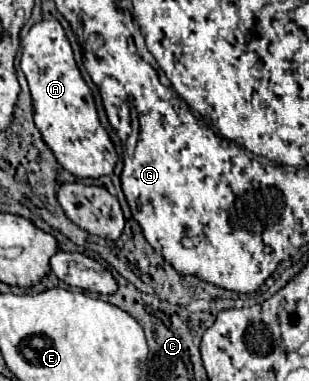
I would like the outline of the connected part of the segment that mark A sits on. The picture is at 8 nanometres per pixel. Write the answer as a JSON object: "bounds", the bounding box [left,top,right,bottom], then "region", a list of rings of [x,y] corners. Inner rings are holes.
{"bounds":[21,20,117,178],"region":[[[57,20],[37,22],[21,40],[21,50],[21,70],[27,76],[33,96],[35,126],[53,150],[57,162],[79,178],[99,178],[111,174],[117,162],[117,152],[107,130],[99,122],[93,92],[75,64],[63,26]]]}

